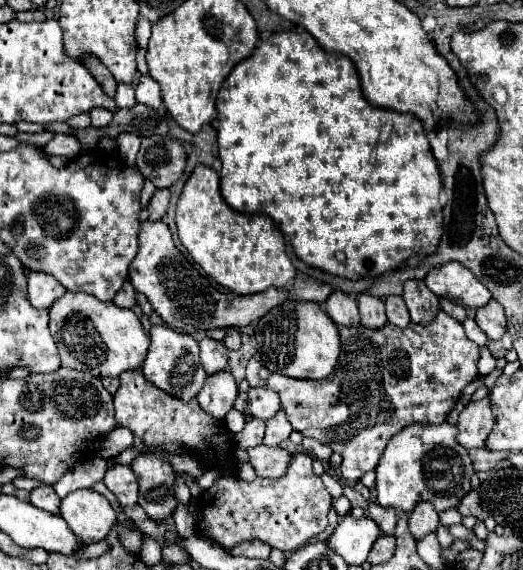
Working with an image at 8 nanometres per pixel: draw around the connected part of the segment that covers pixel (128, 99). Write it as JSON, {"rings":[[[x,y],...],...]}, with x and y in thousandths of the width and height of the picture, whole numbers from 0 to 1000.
{"rings":[[[224,151],[224,165],[220,165],[220,179],[228,189],[254,189],[258,186],[258,158],[254,151]]]}

